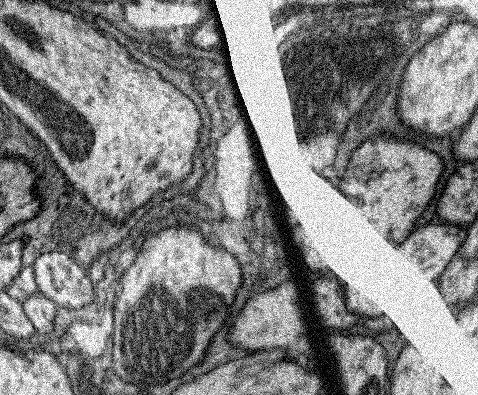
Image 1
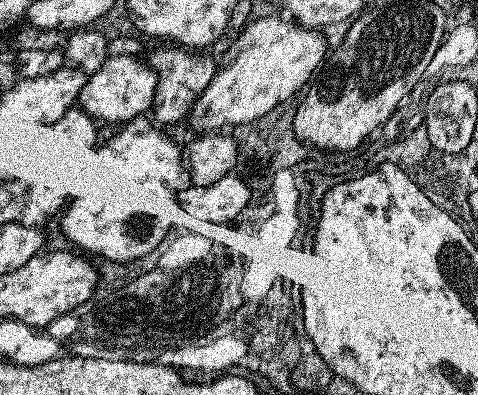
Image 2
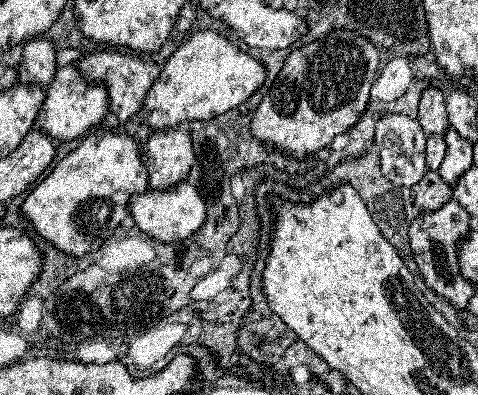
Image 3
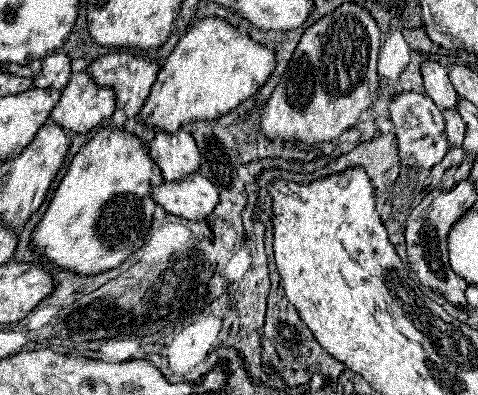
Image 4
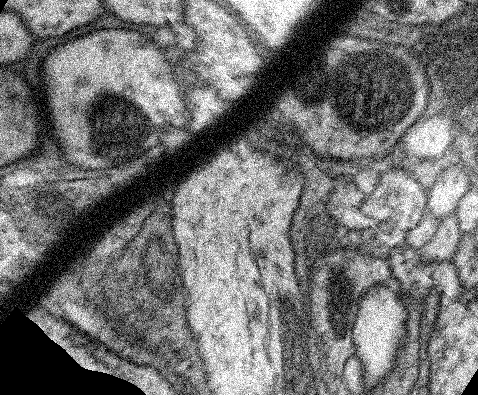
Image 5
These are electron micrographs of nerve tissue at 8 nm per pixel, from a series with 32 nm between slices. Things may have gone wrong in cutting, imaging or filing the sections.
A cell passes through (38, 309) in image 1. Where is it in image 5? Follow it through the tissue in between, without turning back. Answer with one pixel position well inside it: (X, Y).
(450, 186)

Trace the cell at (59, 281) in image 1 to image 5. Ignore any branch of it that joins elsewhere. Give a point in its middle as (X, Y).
(399, 201)

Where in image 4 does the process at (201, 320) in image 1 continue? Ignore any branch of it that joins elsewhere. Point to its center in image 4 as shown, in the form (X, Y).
(333, 73)

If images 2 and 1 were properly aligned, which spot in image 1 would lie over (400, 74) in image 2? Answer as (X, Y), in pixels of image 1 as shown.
(135, 315)

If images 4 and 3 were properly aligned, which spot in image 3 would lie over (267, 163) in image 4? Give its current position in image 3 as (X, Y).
(260, 165)

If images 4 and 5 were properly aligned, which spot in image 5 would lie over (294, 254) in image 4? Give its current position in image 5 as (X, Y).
(200, 206)

